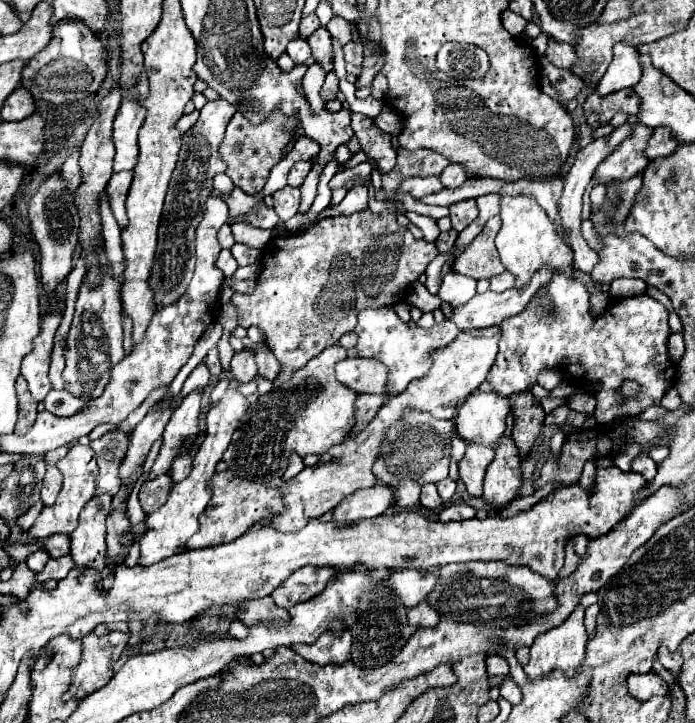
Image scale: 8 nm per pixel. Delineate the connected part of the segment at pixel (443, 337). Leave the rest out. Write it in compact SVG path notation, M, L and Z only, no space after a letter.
M381 307L381 309L363 309L357 315L357 335L359 335L359 343L357 343L357 353L359 357L375 357L377 361L385 363L385 367L391 373L391 395L395 393L403 393L405 385L409 385L409 381L423 377L429 371L429 363L431 363L431 353L437 349L447 347L457 335L459 329L455 327L453 321L443 321L437 323L431 329L409 329L393 310L393 307Z

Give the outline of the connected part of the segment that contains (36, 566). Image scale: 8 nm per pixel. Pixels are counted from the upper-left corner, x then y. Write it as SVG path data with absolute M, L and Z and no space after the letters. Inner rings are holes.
M37 549L35 553L31 553L31 555L27 557L27 567L29 567L31 571L43 571L43 567L47 565L47 561L49 561L47 551Z

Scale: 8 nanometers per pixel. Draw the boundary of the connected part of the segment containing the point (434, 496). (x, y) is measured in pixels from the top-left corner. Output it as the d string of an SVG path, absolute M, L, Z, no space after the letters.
M425 483L425 485L421 485L419 501L421 501L421 505L427 507L427 509L439 509L439 507L443 505L443 499L439 497L435 483Z

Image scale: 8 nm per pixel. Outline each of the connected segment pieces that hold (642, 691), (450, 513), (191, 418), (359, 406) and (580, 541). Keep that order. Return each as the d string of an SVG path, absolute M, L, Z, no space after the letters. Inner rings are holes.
M655 671L629 675L627 687L629 687L629 695L639 701L647 701L655 695L667 695L667 685Z
M451 505L439 511L441 521L463 521L475 517L475 509L469 505Z
M195 389L173 411L167 429L163 433L161 451L155 459L155 465L149 471L149 479L167 473L171 469L173 459L181 453L185 439L199 435L199 415L201 415L201 391Z
M359 393L355 401L355 417L357 423L353 431L361 431L379 411L379 407L385 403L385 395L369 395L369 393Z
M575 535L575 537L571 539L573 549L575 549L579 561L583 561L583 557L585 557L585 553L587 553L587 547L589 547L589 541L591 541L591 539L589 539L587 535Z

